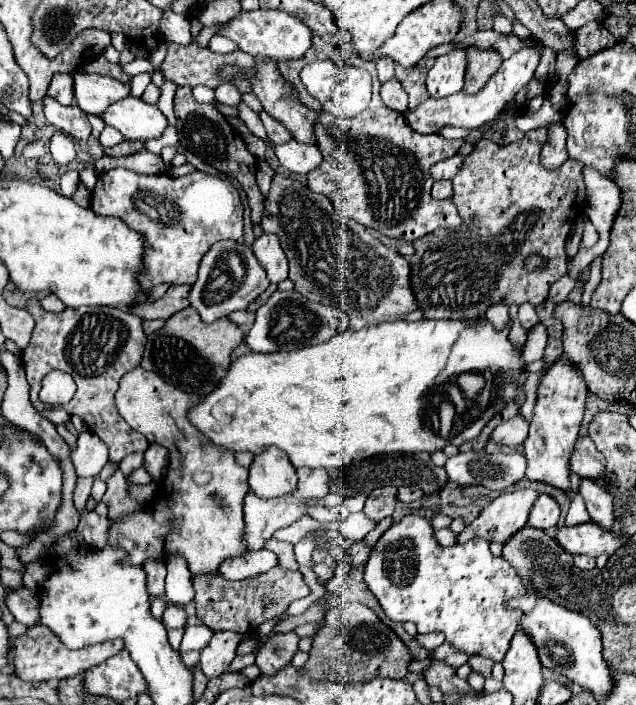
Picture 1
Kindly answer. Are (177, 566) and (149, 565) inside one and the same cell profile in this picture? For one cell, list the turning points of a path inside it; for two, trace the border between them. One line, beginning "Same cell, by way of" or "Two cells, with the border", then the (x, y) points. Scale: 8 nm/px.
Two cells, with the border (164, 597), (165, 579), (167, 576), (167, 568), (165, 563), (166, 560)

